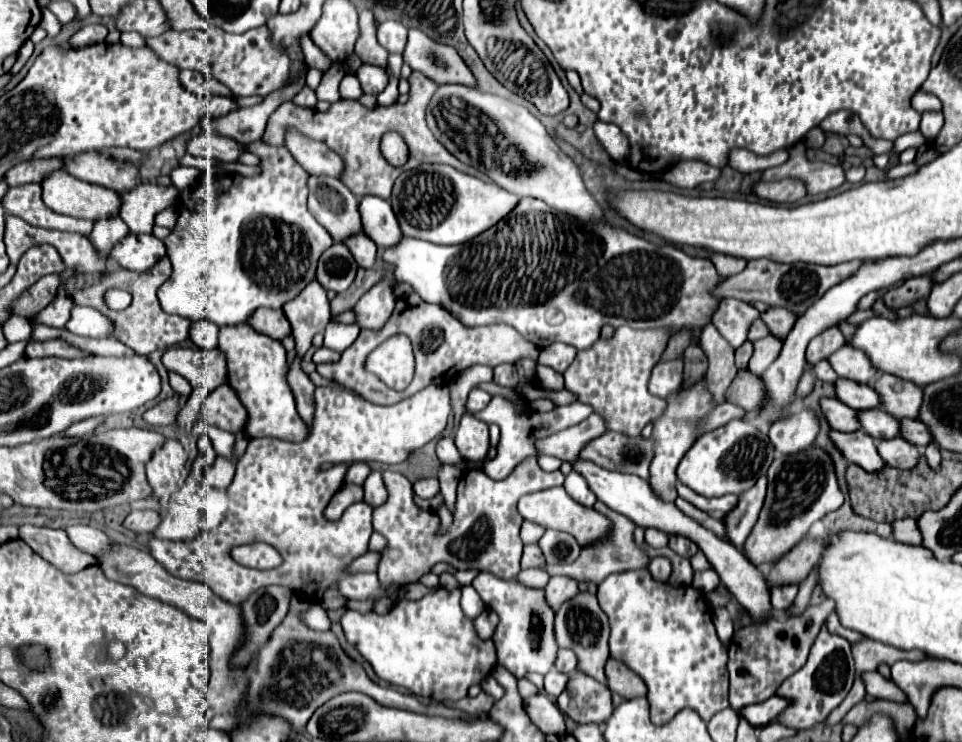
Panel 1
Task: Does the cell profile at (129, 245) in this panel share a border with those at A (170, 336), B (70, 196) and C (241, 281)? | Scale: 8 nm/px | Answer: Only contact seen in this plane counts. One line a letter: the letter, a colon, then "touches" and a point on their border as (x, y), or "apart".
A: touches (145, 270)
B: apart
C: touches (165, 247)

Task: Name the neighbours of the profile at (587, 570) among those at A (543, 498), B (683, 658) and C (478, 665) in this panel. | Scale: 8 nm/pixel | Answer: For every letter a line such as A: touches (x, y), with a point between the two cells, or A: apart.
A: touches (610, 532)
B: touches (619, 572)
C: apart

